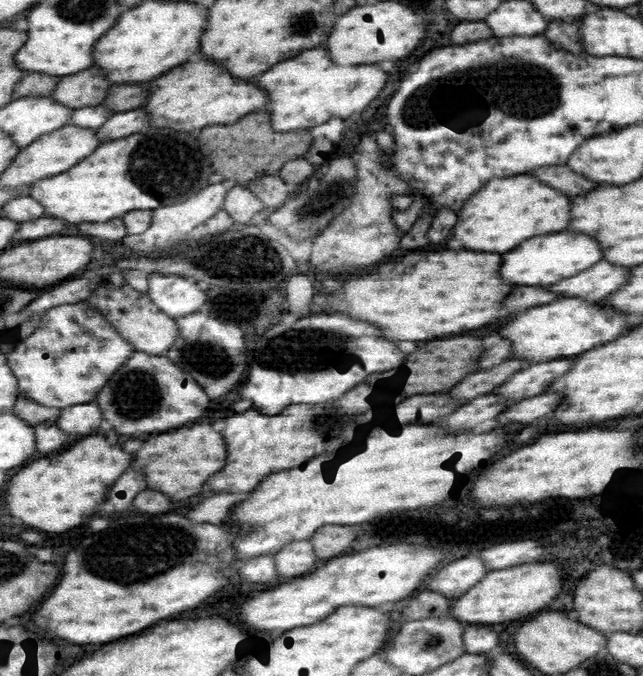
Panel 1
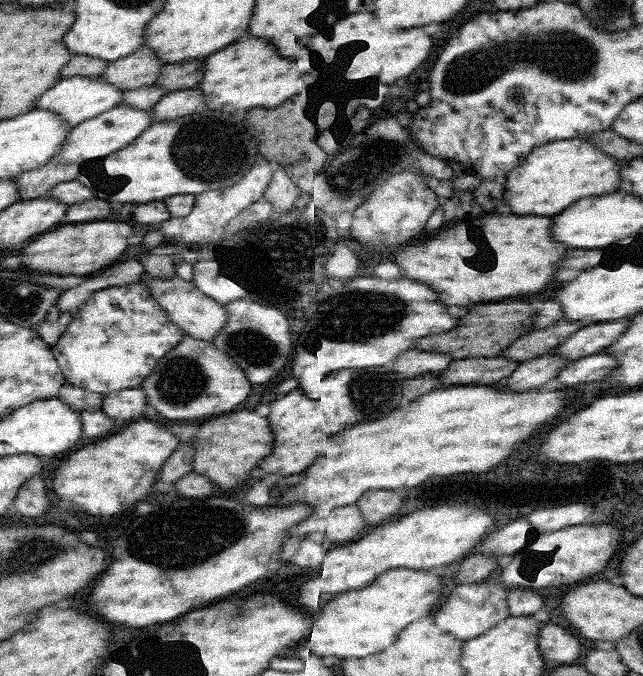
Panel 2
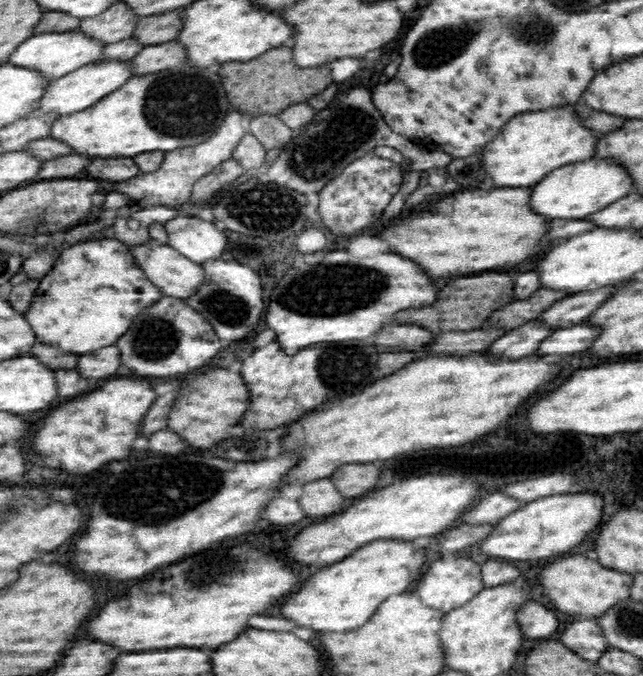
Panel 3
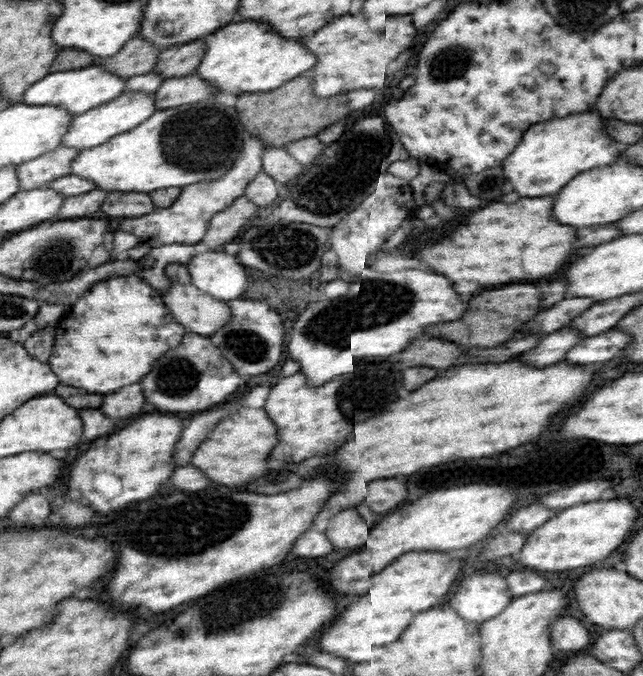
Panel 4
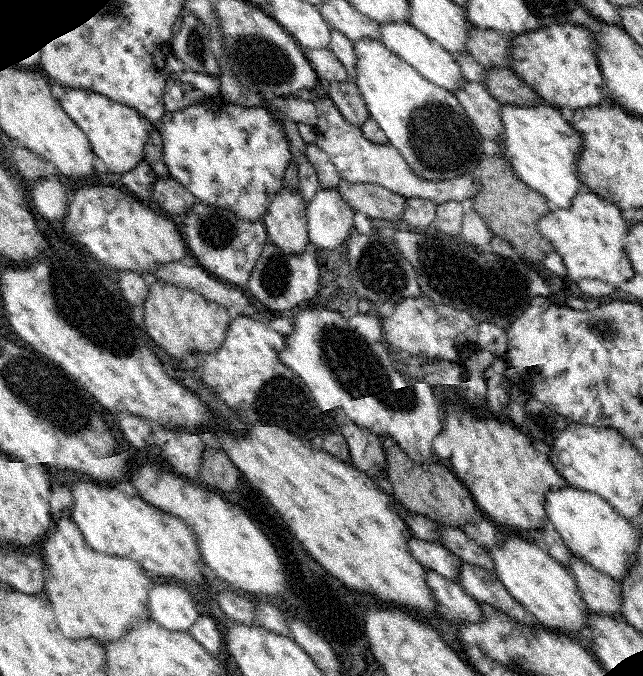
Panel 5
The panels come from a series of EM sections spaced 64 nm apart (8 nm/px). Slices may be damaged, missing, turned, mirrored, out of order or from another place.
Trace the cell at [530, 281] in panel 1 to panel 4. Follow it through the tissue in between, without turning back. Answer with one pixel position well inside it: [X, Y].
[598, 197]

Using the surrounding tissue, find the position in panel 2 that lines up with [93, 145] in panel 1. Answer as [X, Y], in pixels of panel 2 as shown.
[134, 130]

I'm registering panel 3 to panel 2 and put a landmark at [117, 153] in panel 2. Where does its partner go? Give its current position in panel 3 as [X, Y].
[84, 111]

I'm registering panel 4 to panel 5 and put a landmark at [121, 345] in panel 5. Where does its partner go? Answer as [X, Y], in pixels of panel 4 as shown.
[238, 517]

